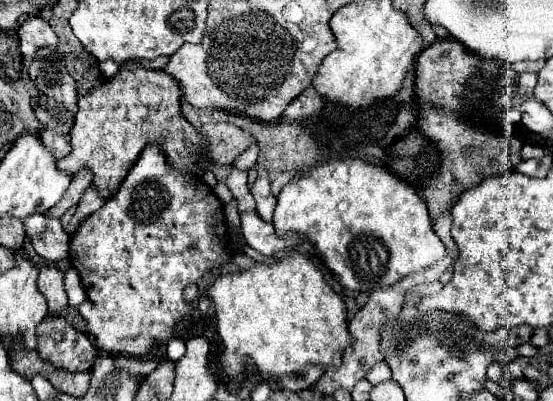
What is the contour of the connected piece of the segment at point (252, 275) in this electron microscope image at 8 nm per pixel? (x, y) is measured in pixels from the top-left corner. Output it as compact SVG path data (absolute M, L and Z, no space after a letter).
M292 252L286 260L272 264L256 264L242 274L226 274L214 280L208 288L210 298L216 308L216 328L224 344L224 352L219 364L228 379L233 379L242 372L246 358L252 358L258 370L272 380L300 372L304 366L316 364L322 368L338 368L342 362L342 352L352 346L354 338L348 332L346 306L342 298L326 286L322 272L314 266L308 254Z

